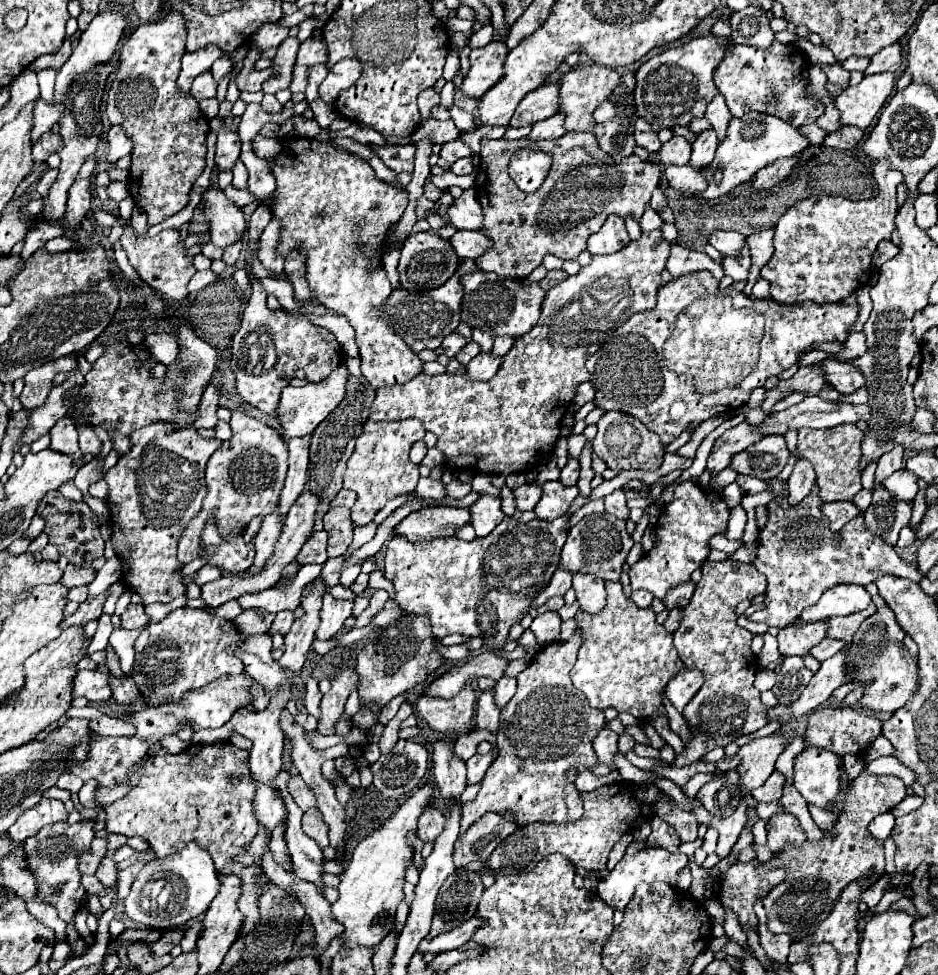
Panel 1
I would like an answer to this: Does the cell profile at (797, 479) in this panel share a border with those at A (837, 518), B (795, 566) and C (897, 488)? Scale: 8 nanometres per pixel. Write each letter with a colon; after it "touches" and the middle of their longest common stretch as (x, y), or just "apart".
A: apart
B: touches (799, 503)
C: apart

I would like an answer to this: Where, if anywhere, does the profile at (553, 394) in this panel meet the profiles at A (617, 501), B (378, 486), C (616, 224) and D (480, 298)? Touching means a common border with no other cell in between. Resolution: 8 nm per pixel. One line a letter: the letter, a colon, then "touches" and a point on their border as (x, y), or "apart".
A: apart
B: touches (400, 419)
C: touches (612, 253)
D: touches (538, 318)

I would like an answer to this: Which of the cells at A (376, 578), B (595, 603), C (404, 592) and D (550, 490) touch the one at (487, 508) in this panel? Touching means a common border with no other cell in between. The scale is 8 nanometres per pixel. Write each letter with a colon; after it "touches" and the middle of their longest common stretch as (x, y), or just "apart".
A: apart
B: apart
C: touches (492, 530)
D: apart

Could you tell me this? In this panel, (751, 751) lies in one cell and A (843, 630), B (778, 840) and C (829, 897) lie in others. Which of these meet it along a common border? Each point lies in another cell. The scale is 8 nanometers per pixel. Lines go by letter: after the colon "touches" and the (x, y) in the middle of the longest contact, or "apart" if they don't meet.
A: apart
B: apart
C: apart

